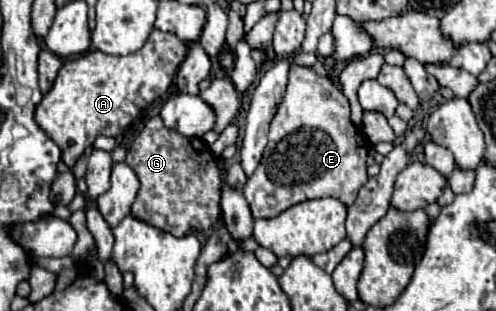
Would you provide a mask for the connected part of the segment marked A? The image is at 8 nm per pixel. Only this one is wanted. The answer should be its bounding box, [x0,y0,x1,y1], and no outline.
[35,30,185,168]

